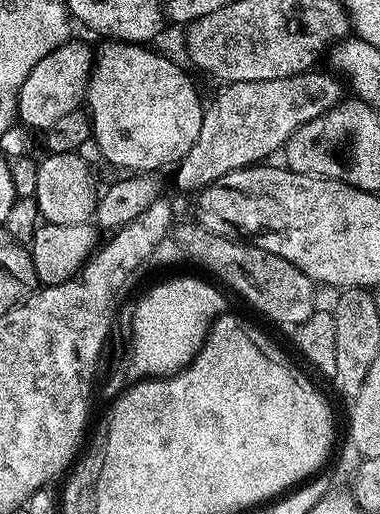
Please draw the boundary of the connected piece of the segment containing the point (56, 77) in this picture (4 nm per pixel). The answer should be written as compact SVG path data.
M71 38L61 44L48 58L40 58L32 66L32 74L24 78L24 86L18 91L17 119L27 129L54 128L69 112L74 112L83 103L86 86L90 82L92 71L92 48L81 44L77 38Z

